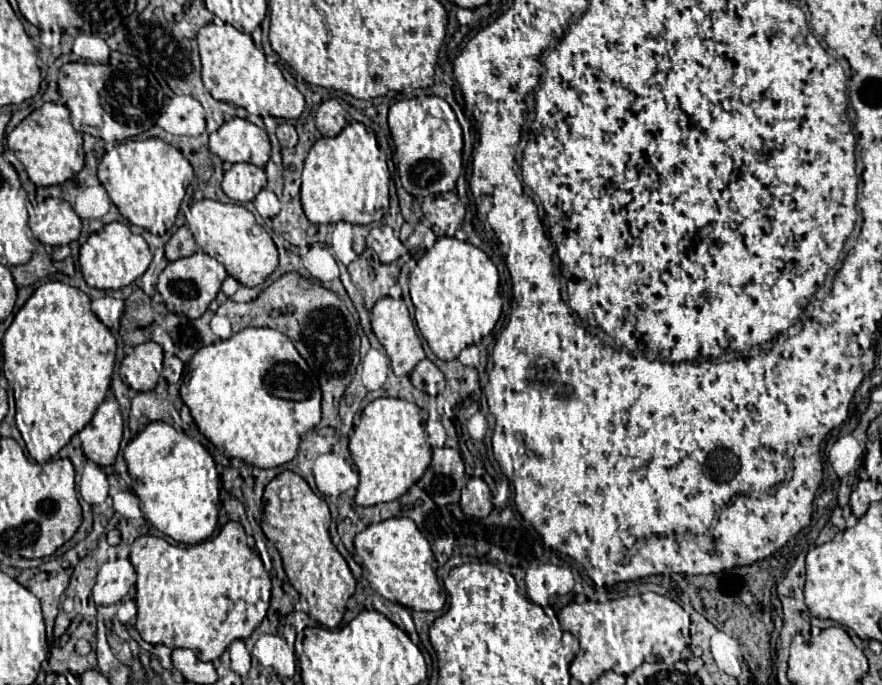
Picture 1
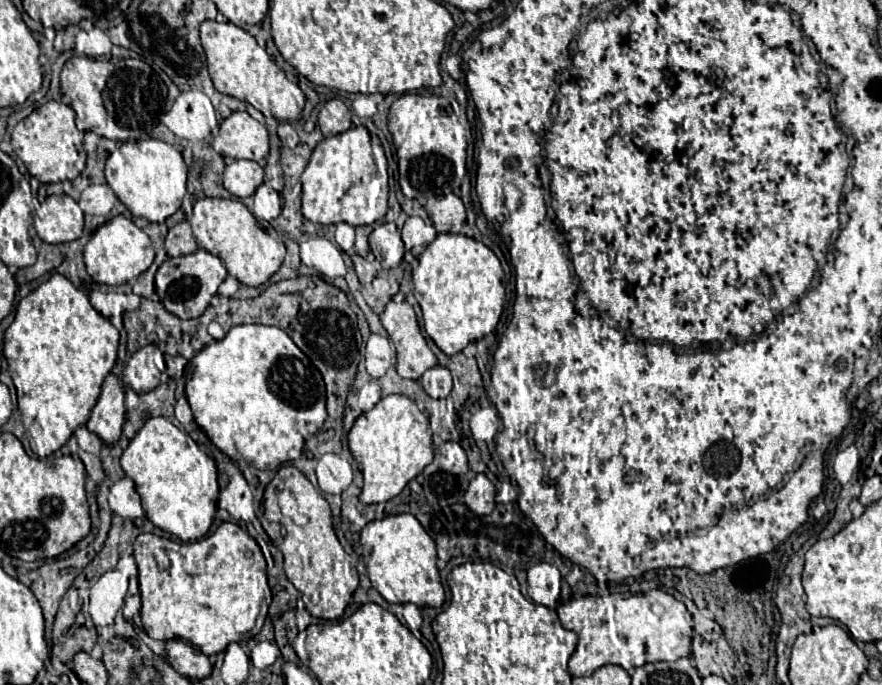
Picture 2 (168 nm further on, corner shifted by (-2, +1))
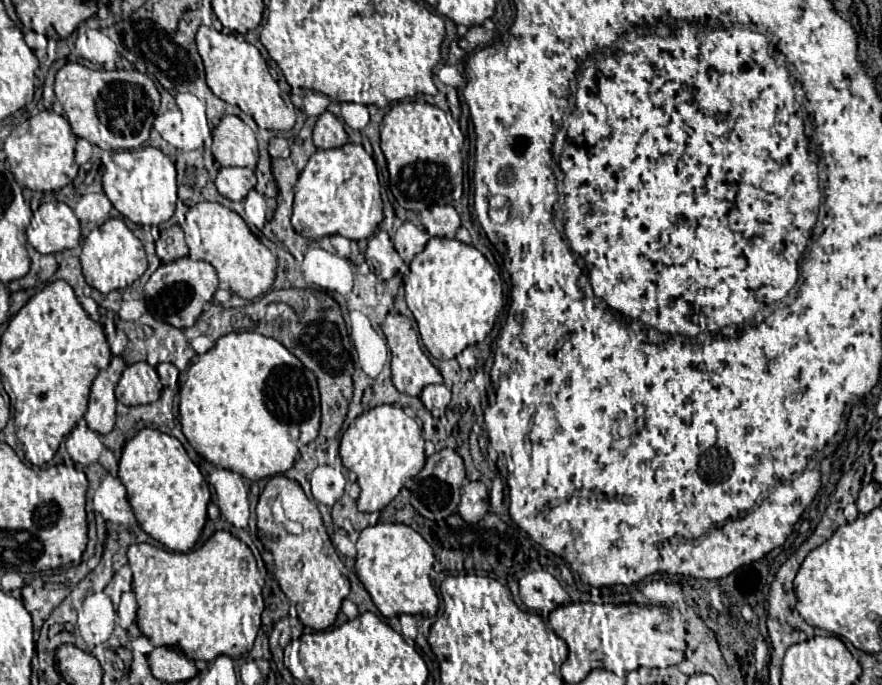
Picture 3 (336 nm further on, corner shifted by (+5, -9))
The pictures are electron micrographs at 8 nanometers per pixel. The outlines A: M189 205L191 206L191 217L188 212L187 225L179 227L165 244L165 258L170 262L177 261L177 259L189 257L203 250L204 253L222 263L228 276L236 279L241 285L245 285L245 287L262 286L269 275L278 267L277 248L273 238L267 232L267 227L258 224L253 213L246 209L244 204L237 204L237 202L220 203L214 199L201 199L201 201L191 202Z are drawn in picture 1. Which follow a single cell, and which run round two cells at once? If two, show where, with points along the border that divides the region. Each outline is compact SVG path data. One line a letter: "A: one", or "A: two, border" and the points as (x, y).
A: two, border (187, 225), (196, 245), (200, 249)

